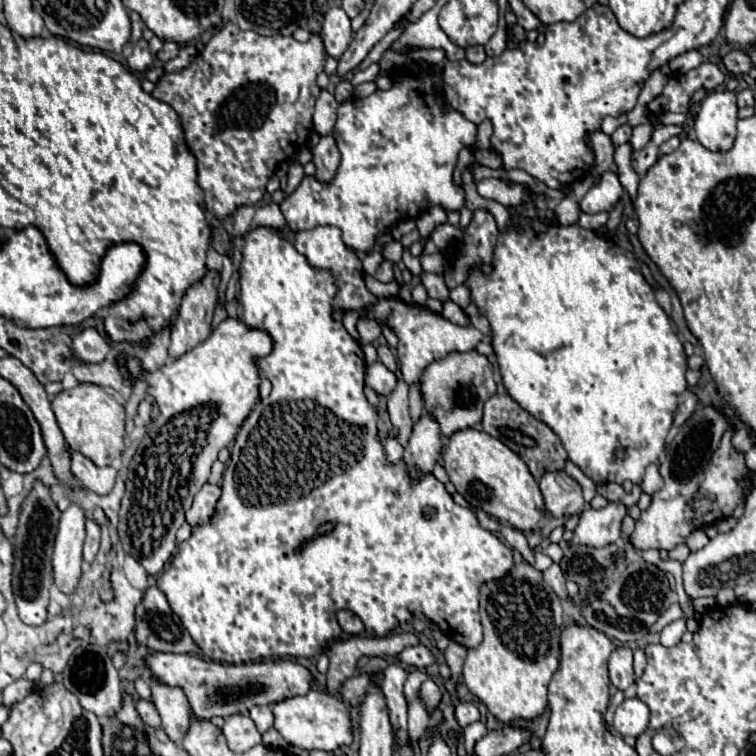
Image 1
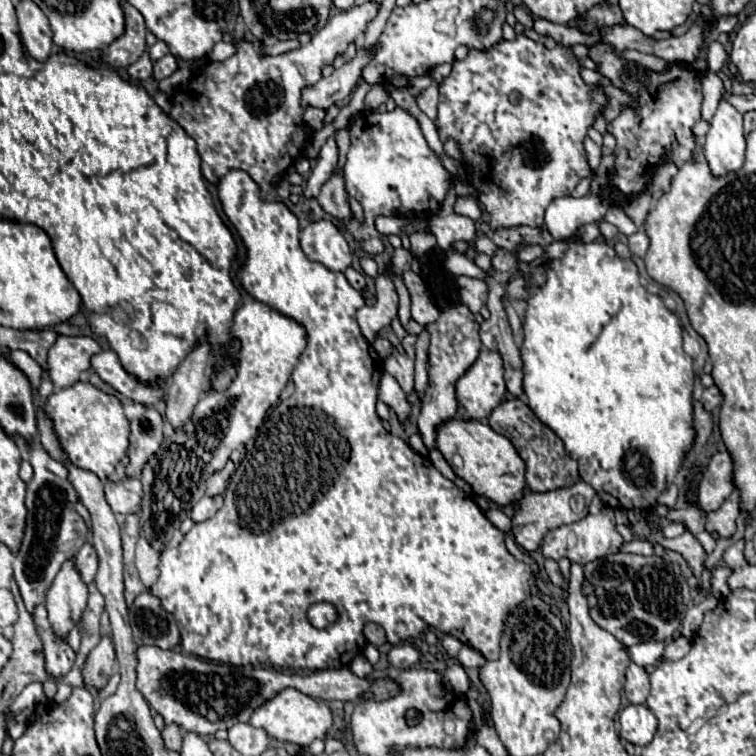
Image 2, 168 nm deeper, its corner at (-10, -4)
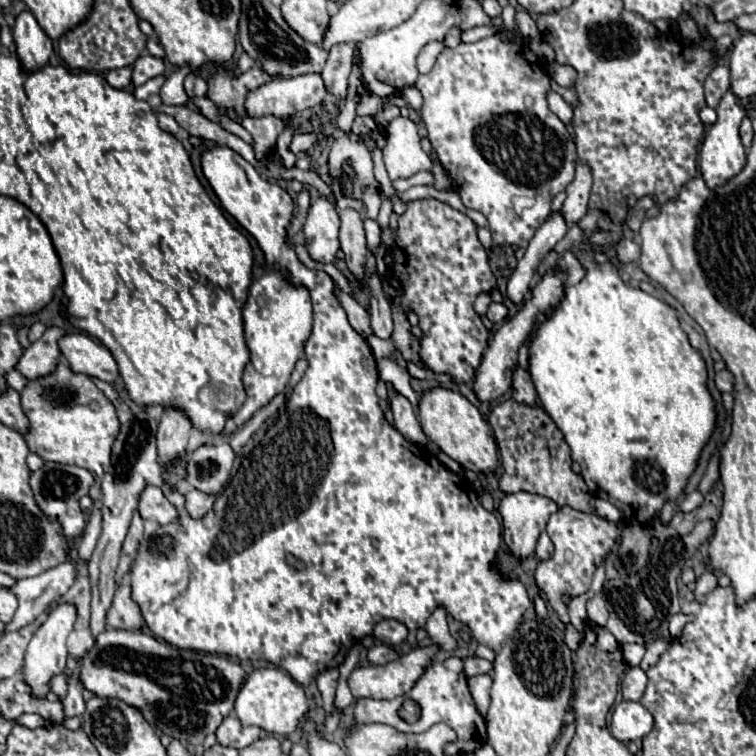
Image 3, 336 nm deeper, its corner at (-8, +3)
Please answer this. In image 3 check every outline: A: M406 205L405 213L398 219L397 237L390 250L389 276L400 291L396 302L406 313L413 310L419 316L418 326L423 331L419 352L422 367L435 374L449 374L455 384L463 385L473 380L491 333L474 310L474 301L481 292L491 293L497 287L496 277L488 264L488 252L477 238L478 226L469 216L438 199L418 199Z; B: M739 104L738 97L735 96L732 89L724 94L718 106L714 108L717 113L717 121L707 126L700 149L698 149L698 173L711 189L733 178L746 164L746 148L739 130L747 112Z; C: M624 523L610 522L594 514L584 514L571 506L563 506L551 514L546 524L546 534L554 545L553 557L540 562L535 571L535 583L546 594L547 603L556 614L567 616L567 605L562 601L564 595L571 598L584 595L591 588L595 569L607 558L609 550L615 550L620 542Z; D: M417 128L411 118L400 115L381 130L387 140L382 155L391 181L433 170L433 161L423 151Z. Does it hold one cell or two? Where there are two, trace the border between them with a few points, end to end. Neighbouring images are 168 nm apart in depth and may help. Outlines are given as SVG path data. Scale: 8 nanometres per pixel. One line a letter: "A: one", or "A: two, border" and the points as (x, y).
A: one
B: one
C: one
D: one

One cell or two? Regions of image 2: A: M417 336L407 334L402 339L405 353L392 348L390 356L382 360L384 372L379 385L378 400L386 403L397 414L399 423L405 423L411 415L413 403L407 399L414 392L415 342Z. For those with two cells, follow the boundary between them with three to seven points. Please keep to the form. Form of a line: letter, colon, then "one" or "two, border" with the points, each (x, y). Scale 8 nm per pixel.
A: two, border (384, 371), (386, 370), (409, 396)

